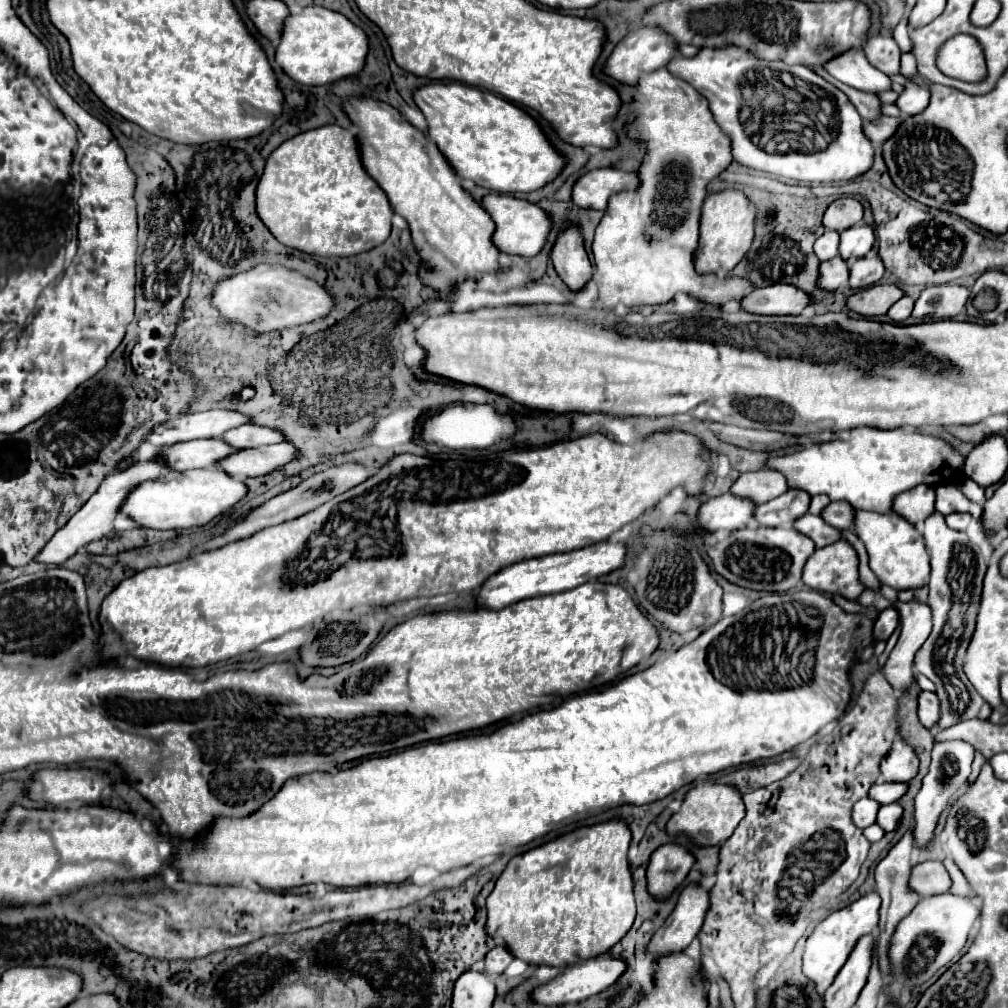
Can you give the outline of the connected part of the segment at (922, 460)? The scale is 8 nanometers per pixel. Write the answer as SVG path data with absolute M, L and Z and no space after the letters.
M856 428L854 440L850 442L832 440L766 460L766 468L784 474L788 488L804 490L810 496L826 494L830 500L846 500L852 508L882 514L892 510L892 500L896 494L910 490L916 484L940 486L960 480L964 476L962 466L964 456L946 440L908 432L904 428Z

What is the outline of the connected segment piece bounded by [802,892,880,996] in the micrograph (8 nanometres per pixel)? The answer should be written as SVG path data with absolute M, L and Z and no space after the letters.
M872 892L872 894L862 896L860 900L852 902L850 906L846 906L838 912L832 912L808 936L806 948L804 948L804 968L802 968L802 972L806 974L806 978L810 982L814 982L814 988L818 990L818 994L824 996L828 986L834 982L838 970L846 964L846 958L850 956L850 950L854 950L854 942L858 942L858 938L862 938L864 934L874 932L874 928L878 926L878 908L880 908L880 898L878 898L876 892Z

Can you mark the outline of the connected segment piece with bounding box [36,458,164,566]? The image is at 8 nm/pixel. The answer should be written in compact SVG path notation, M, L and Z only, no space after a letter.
M150 458L150 460L138 460L138 462L134 462L134 464L132 464L130 468L126 468L124 472L116 472L116 474L106 476L104 482L102 482L102 486L94 492L94 496L68 520L68 524L66 524L64 528L60 528L60 530L52 536L52 540L44 546L44 550L36 556L36 560L38 560L38 562L48 562L48 564L60 566L60 564L64 564L68 558L72 558L72 556L78 552L78 548L82 548L82 546L86 546L86 544L90 544L90 542L94 542L94 540L100 540L102 536L110 534L112 528L114 528L114 518L116 518L116 514L120 512L120 506L122 506L122 502L126 500L126 496L130 494L130 490L132 490L134 486L138 486L140 482L158 478L158 476L162 474L162 470L164 470L164 462L162 462L162 460L156 462L156 458Z

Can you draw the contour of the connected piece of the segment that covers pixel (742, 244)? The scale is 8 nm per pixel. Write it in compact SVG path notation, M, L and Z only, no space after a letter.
M722 190L716 194L708 194L702 220L700 220L700 246L694 254L696 270L700 274L706 272L730 272L750 250L750 242L754 240L754 204L742 190Z

